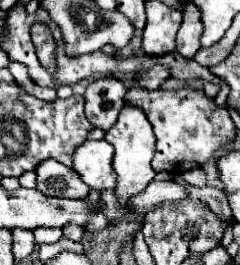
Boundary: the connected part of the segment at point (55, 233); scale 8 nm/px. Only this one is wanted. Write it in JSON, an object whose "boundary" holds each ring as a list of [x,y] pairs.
{"boundary":[[[37,228],[35,236],[37,236],[37,242],[43,244],[43,242],[57,242],[63,234],[59,228]]]}

